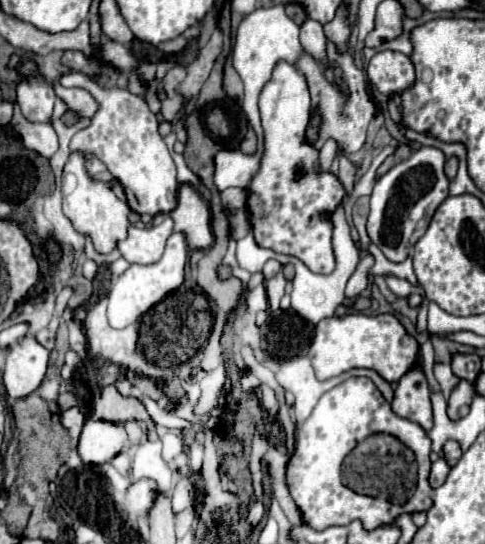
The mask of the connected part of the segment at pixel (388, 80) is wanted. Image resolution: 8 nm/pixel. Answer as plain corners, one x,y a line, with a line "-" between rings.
378,51
368,63
368,79
384,95
400,95
414,85
410,57
396,51

